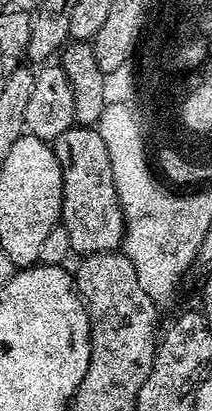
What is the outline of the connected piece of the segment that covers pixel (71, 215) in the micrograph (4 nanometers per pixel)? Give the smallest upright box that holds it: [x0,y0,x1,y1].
[51,124,125,253]

